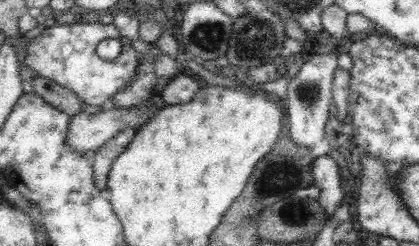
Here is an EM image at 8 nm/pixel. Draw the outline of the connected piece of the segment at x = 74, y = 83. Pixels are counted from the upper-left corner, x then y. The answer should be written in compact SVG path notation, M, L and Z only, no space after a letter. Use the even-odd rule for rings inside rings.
M99 22L56 24L45 28L42 34L34 39L22 39L21 53L24 63L40 76L53 79L64 87L68 87L90 105L107 107L107 101L118 93L130 87L138 77L140 67L140 52L134 48L134 42L128 37L122 37L116 25ZM104 39L118 39L122 51L112 60L104 60L96 55L96 47Z

